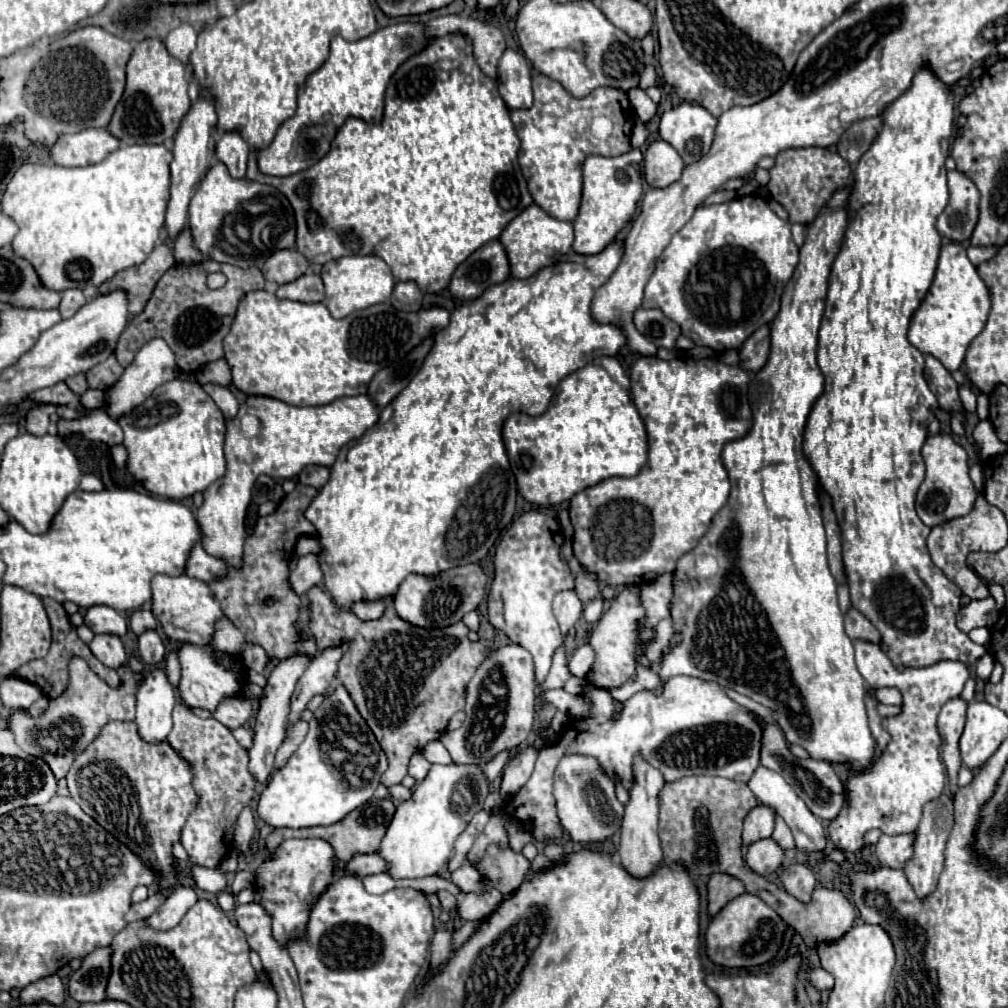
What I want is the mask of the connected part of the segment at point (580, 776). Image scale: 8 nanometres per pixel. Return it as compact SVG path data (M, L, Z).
M565 754L559 760L553 778L553 794L557 802L557 816L561 826L569 832L573 842L599 842L613 836L621 828L623 806L615 798L613 782L595 758L581 754Z

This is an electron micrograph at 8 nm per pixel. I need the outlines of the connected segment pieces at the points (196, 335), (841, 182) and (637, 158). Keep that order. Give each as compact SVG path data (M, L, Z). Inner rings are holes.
M215 260L197 264L197 266L183 266L175 264L171 270L167 270L161 280L157 282L149 302L145 304L143 312L139 312L123 332L117 348L115 358L125 368L133 362L137 350L147 344L151 338L163 338L177 360L177 368L183 372L199 372L201 366L207 362L223 358L223 338L227 336L231 322L235 318L239 300L251 292L261 290L265 284L263 274L259 268L237 268L231 264L221 264ZM211 272L223 272L227 276L227 284L219 290L211 290L205 284L207 274Z
M791 148L791 150L783 150L777 156L777 164L769 170L771 180L767 184L771 196L787 210L789 214L789 222L795 224L803 224L805 228L819 216L819 212L827 206L827 202L831 200L831 194L835 194L835 190L843 190L851 184L851 166L849 162L845 162L837 152L829 152L827 148Z
M631 148L621 156L587 156L583 162L583 194L579 214L573 220L573 250L579 254L597 254L631 220L639 198L643 196L643 178L641 178L643 156L639 148Z

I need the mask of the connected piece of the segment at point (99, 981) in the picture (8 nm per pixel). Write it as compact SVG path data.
M99 948L91 952L77 972L69 978L69 994L77 1002L101 1002L105 1000L107 978L111 972L111 950Z

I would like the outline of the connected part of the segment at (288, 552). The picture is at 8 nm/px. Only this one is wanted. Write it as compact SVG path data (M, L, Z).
M297 484L295 490L287 494L277 510L269 516L273 528L279 528L281 532L253 532L251 536L247 536L243 548L243 566L229 566L229 572L225 578L221 578L221 582L209 584L211 592L223 608L223 614L245 634L245 642L265 648L269 660L285 660L297 652L315 656L317 650L313 638L299 636L297 610L301 606L301 598L291 590L289 584L289 558L293 556L297 538L317 534L315 526L305 518L305 510L315 494L317 490L313 486Z

